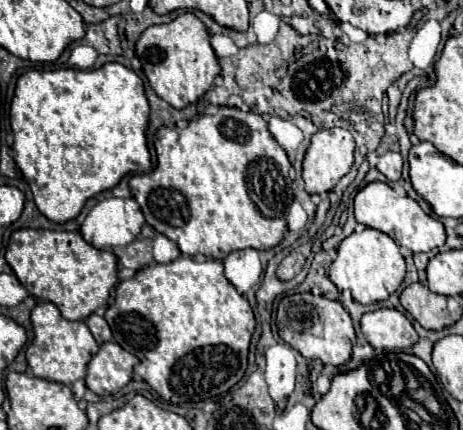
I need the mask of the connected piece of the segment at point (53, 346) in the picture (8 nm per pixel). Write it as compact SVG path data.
M53 302L37 304L31 312L31 322L35 330L35 340L27 348L27 362L33 374L37 378L53 380L53 382L67 384L67 386L71 386L75 380L83 380L87 376L89 360L99 350L99 344L95 342L87 324L65 320L61 312L57 312L57 306Z

